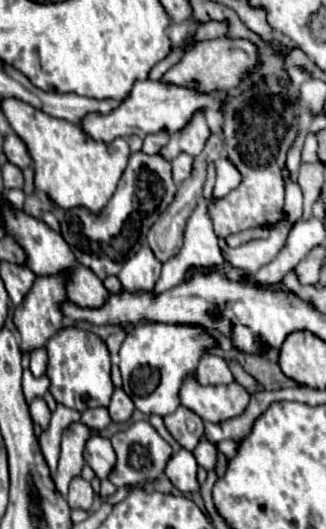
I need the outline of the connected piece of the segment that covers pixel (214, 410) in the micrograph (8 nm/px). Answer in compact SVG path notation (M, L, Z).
M188 376L184 390L180 390L180 402L194 410L202 420L218 424L242 416L250 404L250 394L236 382L200 386L194 376Z

